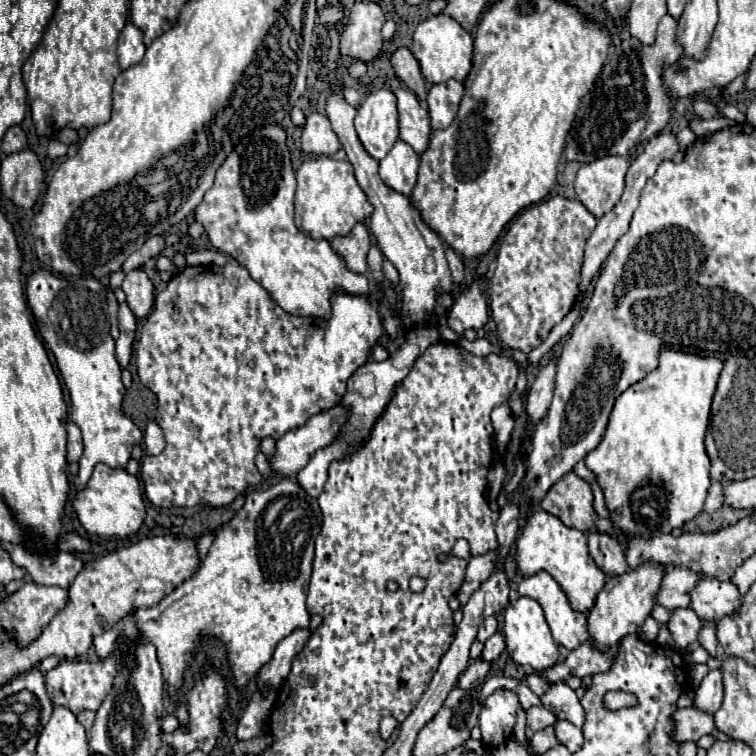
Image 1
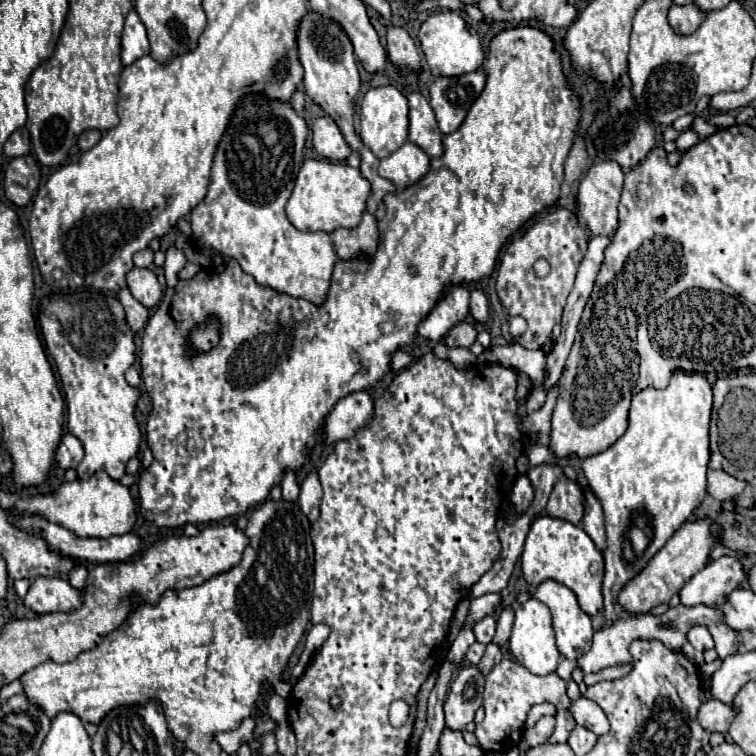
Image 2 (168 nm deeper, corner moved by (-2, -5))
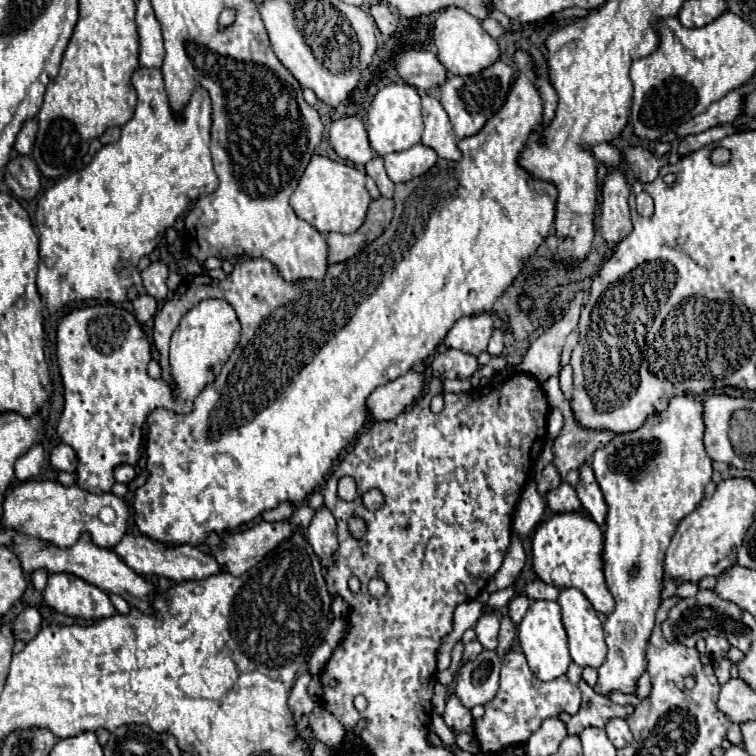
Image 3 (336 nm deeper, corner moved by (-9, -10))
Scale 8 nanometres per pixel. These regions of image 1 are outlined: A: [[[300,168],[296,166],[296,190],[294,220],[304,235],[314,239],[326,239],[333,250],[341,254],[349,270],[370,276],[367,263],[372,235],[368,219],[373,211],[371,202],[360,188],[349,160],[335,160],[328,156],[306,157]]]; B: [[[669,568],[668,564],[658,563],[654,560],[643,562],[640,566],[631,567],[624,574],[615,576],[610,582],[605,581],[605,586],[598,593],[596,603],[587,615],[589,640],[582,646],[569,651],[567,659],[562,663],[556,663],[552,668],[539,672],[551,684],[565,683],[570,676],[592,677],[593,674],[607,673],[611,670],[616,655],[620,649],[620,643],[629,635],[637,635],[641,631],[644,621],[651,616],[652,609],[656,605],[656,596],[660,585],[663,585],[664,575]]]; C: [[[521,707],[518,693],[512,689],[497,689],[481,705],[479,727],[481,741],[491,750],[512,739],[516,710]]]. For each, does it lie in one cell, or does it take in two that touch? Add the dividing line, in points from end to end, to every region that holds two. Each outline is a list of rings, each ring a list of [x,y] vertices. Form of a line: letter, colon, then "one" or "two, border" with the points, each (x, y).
A: two, border (367, 222), (359, 221), (348, 233), (336, 235), (329, 241)
B: two, border (589, 639), (591, 638), (600, 647), (619, 645)
C: one

